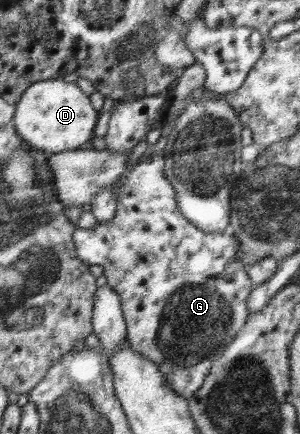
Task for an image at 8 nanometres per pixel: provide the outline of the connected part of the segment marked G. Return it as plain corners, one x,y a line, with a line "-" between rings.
164,153
144,157
122,179
116,199
115,216
109,222
97,222
93,228
77,228
73,243
77,257
90,265
103,267
107,285
120,297
126,321
126,337
135,348
151,360
176,394
189,399
203,385
214,361
235,339
248,318
247,297
254,284
247,276
247,265
239,258
239,240
227,229
207,232
197,228
178,211
175,189
164,175

